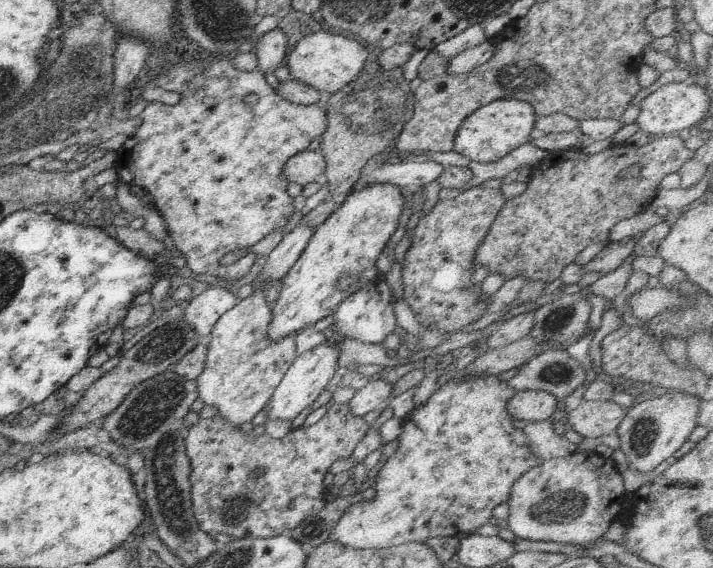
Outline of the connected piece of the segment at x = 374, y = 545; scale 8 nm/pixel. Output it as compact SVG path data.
M461 372L432 394L424 406L414 408L403 419L398 450L378 472L374 499L348 508L329 540L354 549L384 549L413 541L426 542L436 536L471 534L493 516L495 506L509 500L512 484L521 475L544 462L531 456L523 430L513 428L514 419L505 412L505 405L516 393L507 386L506 375L461 382Z

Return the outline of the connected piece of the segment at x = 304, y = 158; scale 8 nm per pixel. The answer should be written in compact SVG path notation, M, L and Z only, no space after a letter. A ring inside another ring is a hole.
M320 150L303 151L291 157L283 167L283 174L289 183L305 185L313 181L320 181L322 172L325 172L325 163Z

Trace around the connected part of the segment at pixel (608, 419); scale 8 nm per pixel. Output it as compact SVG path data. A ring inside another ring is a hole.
M609 398L607 401L584 401L568 413L566 424L583 437L598 438L615 432L627 412L628 409L623 409L620 403L613 398Z

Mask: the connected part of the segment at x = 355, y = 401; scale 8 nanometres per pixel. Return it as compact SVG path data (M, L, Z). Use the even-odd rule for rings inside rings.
M386 380L369 381L364 388L357 390L349 402L349 412L354 417L364 417L381 408L382 402L391 396L393 386Z

